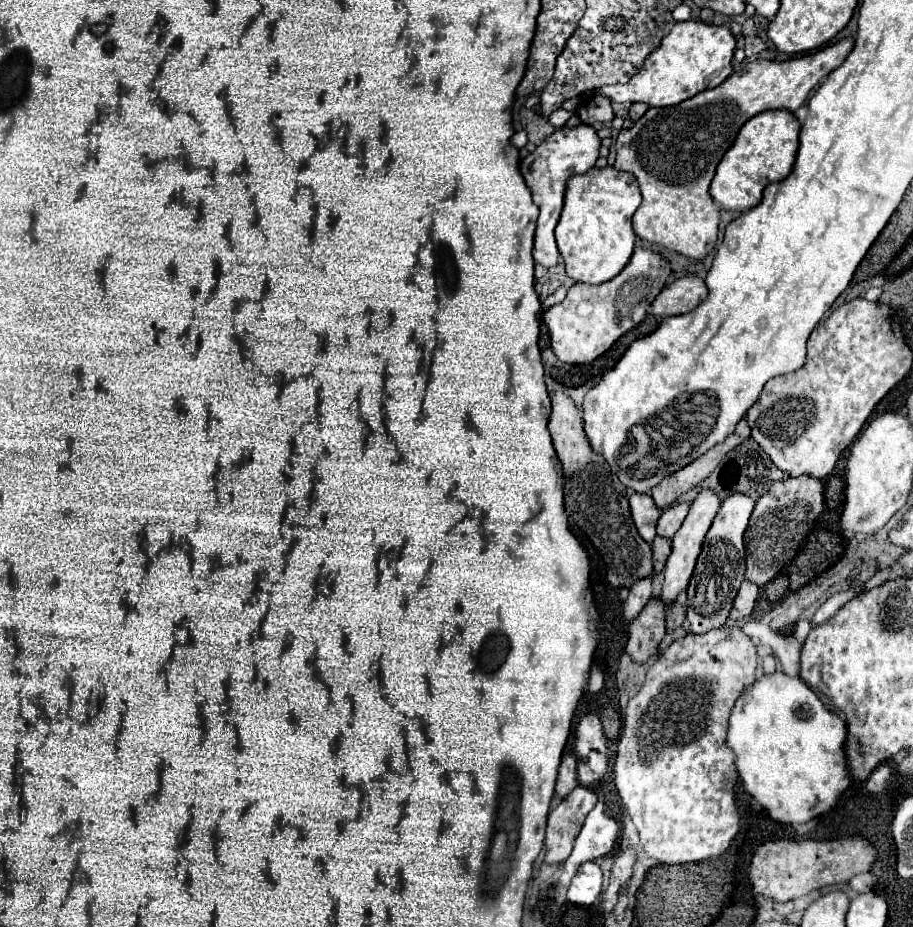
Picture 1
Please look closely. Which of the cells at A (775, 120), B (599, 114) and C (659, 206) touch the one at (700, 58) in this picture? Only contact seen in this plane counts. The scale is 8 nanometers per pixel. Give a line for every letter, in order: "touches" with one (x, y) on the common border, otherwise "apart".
A: apart
B: touches (604, 96)
C: touches (692, 96)

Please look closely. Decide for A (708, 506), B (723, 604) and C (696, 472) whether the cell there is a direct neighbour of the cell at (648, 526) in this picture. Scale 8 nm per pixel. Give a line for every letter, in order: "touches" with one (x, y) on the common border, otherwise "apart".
A: apart
B: apart
C: touches (654, 502)

